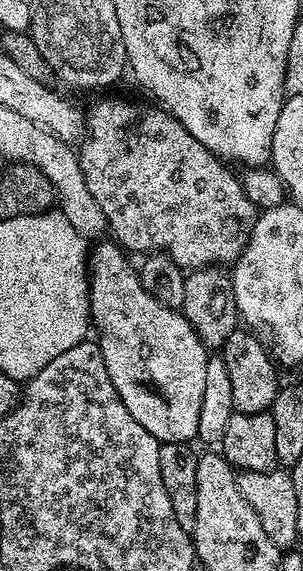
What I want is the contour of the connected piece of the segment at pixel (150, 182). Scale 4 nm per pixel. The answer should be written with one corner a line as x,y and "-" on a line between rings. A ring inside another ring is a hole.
98,100
91,106
90,112
88,108
85,113
86,135
80,144
80,159
82,161
82,173
92,198
96,198
96,202
100,202
100,210
104,210
109,231
111,233
114,231
112,233
113,239
127,253
142,252
141,254
150,254
164,252
167,256
171,256
183,270
233,265
244,250
244,246
250,237
250,231
256,219
254,203
244,194
241,179
237,175
233,176
226,169
229,167
219,157
208,151
200,142
196,142
196,138
192,138
192,134
188,134
188,130
184,130
182,123
171,116
165,108
161,106
153,107
141,108
140,105
133,104
130,100

